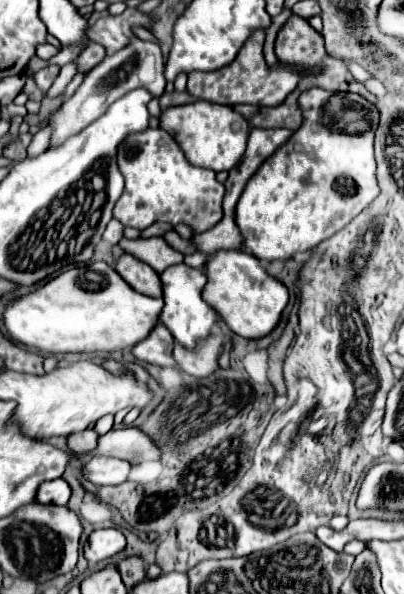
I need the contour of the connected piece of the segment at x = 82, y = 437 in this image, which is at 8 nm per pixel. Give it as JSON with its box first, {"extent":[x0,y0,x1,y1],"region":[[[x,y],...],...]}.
{"extent":[66,430,98,452],"region":[[[82,430],[82,432],[74,432],[74,436],[68,436],[66,446],[72,452],[90,452],[96,448],[96,440],[98,434],[94,430]]]}

